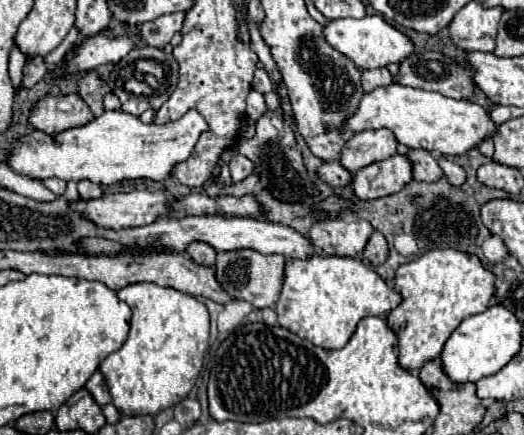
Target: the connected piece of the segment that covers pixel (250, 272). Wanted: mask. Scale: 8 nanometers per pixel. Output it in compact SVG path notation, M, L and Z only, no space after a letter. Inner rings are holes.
M235 249L235 251L217 253L217 281L221 283L221 287L235 299L249 301L257 309L263 307L275 309L285 277L283 271L285 271L283 255L263 255L253 249Z

